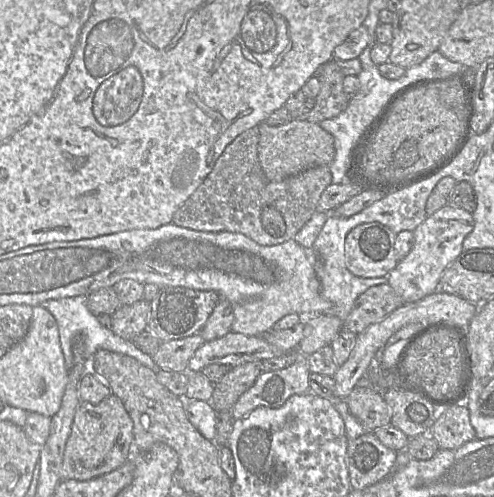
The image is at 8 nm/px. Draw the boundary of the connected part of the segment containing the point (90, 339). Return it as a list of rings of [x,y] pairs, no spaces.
[[[78,295],[73,297],[66,297],[60,299],[51,299],[46,300],[40,304],[40,306],[47,309],[56,319],[58,329],[59,329],[59,338],[61,343],[61,349],[63,351],[65,365],[69,369],[73,366],[73,339],[76,336],[81,336],[85,351],[87,354],[87,369],[89,369],[89,364],[91,357],[101,349],[109,350],[112,352],[124,354],[131,356],[138,360],[141,364],[148,367],[152,371],[157,371],[160,369],[154,362],[152,356],[143,353],[139,350],[131,340],[126,340],[118,335],[116,335],[111,329],[103,326],[99,321],[96,315],[94,315],[87,306],[87,296]]]

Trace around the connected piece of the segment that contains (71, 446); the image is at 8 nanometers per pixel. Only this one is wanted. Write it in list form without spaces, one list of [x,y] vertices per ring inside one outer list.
[[[111,393],[98,404],[80,402],[65,445],[60,481],[97,478],[116,470],[133,455],[133,422],[122,401]]]

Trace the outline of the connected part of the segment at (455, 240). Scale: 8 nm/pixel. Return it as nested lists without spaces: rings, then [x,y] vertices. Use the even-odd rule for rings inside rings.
[[[449,204],[446,206],[440,208],[432,215],[427,216],[427,218],[413,231],[414,233],[414,245],[409,252],[409,254],[404,257],[403,259],[399,260],[396,267],[388,274],[388,284],[395,290],[395,292],[405,301],[405,303],[413,303],[416,301],[419,301],[426,297],[429,294],[434,293],[435,291],[442,291],[438,290],[440,286],[440,278],[443,273],[443,271],[446,269],[446,267],[452,263],[463,251],[463,241],[466,238],[466,236],[473,230],[474,227],[474,219],[472,216],[472,213],[462,209],[453,207]]]

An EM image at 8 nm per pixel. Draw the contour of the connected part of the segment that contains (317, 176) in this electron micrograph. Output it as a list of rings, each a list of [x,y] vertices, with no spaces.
[[[259,128],[238,135],[226,146],[205,180],[176,210],[172,224],[196,231],[241,233],[262,246],[294,239],[316,211],[323,191],[332,184],[329,165],[317,166],[284,178],[268,180],[259,164]]]

